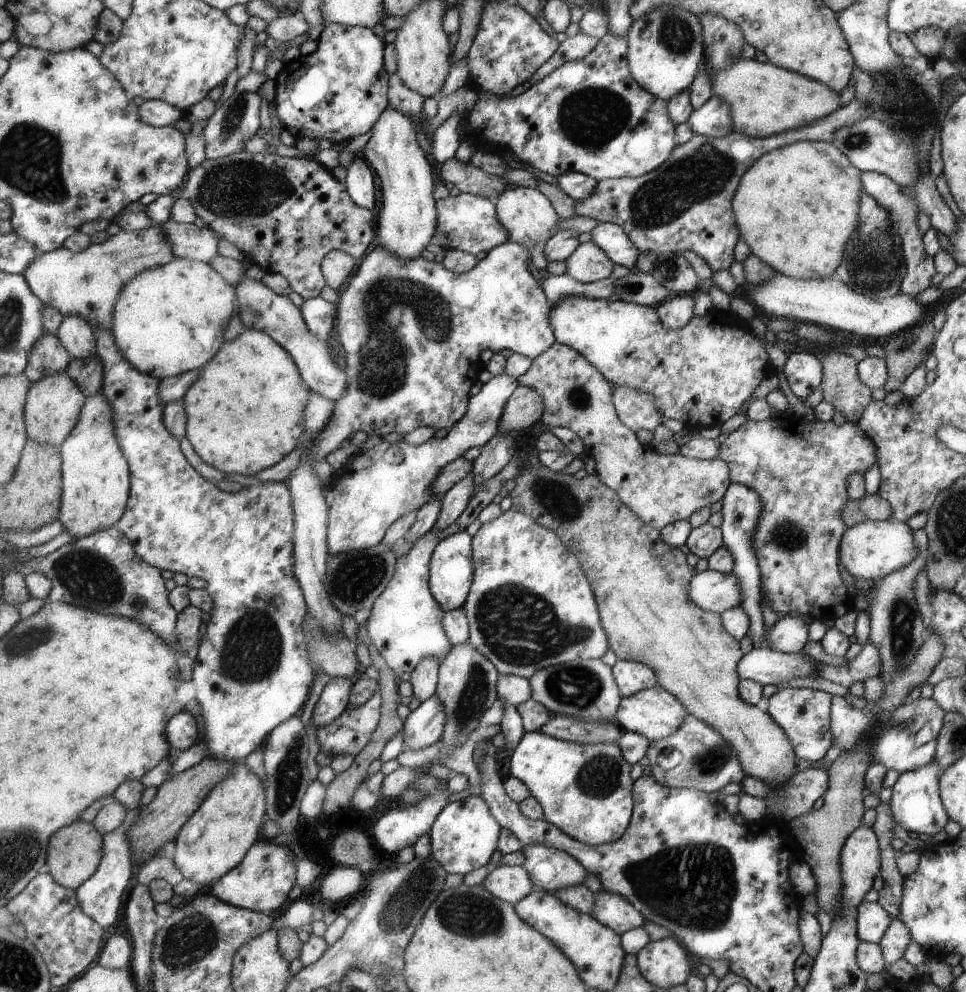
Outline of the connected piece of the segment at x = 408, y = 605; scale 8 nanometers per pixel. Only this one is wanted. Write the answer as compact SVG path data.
M470 471L470 474L466 474L442 496L440 502L442 510L436 524L414 543L407 554L398 557L388 586L374 601L365 628L371 644L378 648L382 658L397 675L404 672L411 673L424 658L436 658L438 662L442 662L452 650L453 645L443 627L445 610L440 608L430 588L429 564L434 549L442 540L440 534L448 530L448 526L452 526L464 512L464 508L472 498L472 492L474 492L474 478Z

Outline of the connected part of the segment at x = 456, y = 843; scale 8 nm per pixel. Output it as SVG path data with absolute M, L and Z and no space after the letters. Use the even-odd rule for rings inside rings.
M468 796L444 807L430 830L431 856L440 862L447 874L466 875L471 870L488 865L499 848L503 828L496 822L488 803L481 796Z

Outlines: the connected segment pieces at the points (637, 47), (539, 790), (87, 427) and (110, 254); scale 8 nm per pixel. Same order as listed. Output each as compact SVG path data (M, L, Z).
M662 6L656 8L648 14L632 21L628 29L628 66L631 68L632 78L636 80L650 94L654 94L656 98L670 101L670 98L684 92L689 88L692 81L699 72L699 66L704 61L704 41L703 28L701 20L696 14L690 14L682 8L674 8L674 6Z
M540 731L525 732L510 758L510 772L528 786L534 798L543 806L544 819L559 827L570 838L596 846L623 837L632 816L632 765L624 760L616 743L578 744L560 740Z
M104 391L88 396L80 424L63 444L63 532L84 538L111 529L124 518L132 492L132 464L120 444L114 408Z
M152 223L140 232L122 229L117 235L111 235L106 242L94 243L88 250L77 253L66 247L52 252L39 253L36 260L24 272L32 290L43 298L47 306L53 306L67 314L80 314L95 330L114 332L116 307L120 294L130 280L136 278L142 270L164 266L175 257L172 244L166 238L164 226Z

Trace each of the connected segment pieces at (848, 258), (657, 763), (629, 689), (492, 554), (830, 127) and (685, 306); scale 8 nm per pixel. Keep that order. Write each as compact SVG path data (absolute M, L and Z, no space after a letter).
M865 190L860 194L859 210L858 226L844 248L844 256L835 276L847 283L852 290L868 295L868 298L882 300L897 295L901 292L901 282L907 272L902 236L890 222L890 212L878 206L876 199Z
M691 713L684 718L684 724L680 726L680 730L676 730L676 734L650 741L646 754L652 766L651 775L656 782L670 788L690 788L710 794L721 790L730 782L740 783L746 776L732 744L724 740L722 734L718 734L711 724L702 722Z
M618 659L612 667L612 672L621 698L628 698L632 694L642 692L642 690L658 684L655 670L640 664L640 662L626 662L626 660Z
M510 508L498 518L484 522L472 536L474 580L463 605L470 623L468 640L480 654L499 670L499 674L532 678L538 670L563 664L575 659L601 659L610 639L606 638L600 622L598 600L591 587L591 580L572 550L554 530L540 526L540 522L520 510Z
M854 98L826 118L768 138L752 138L736 131L722 138L694 135L685 144L676 146L663 165L644 176L602 179L588 198L574 201L576 214L596 218L600 223L620 225L640 253L659 255L692 250L704 258L713 272L729 270L734 261L734 247L742 236L732 212L732 198L744 173L769 150L796 141L831 143L838 128L871 118L872 106L868 101Z
M673 294L656 307L660 320L670 330L684 328L695 316L695 297L691 294Z

